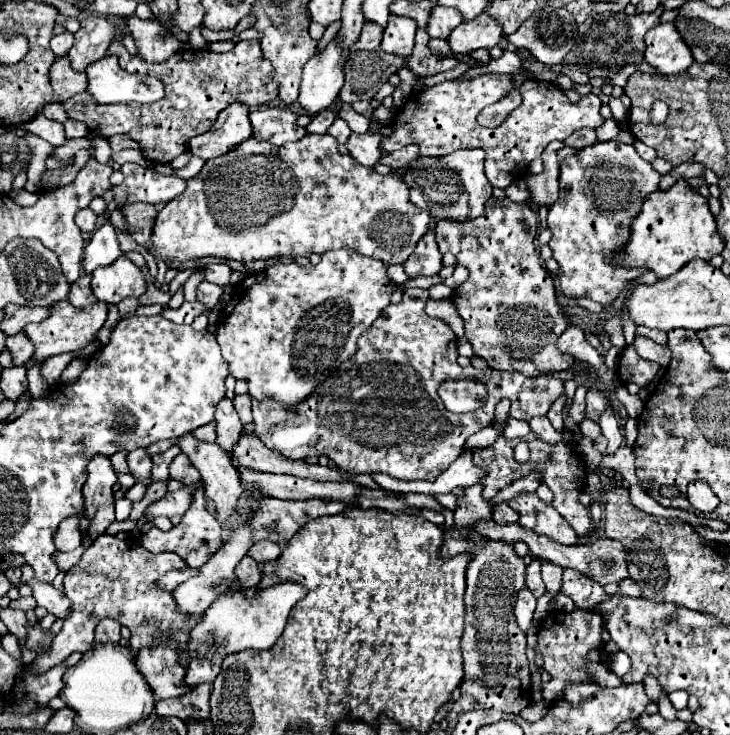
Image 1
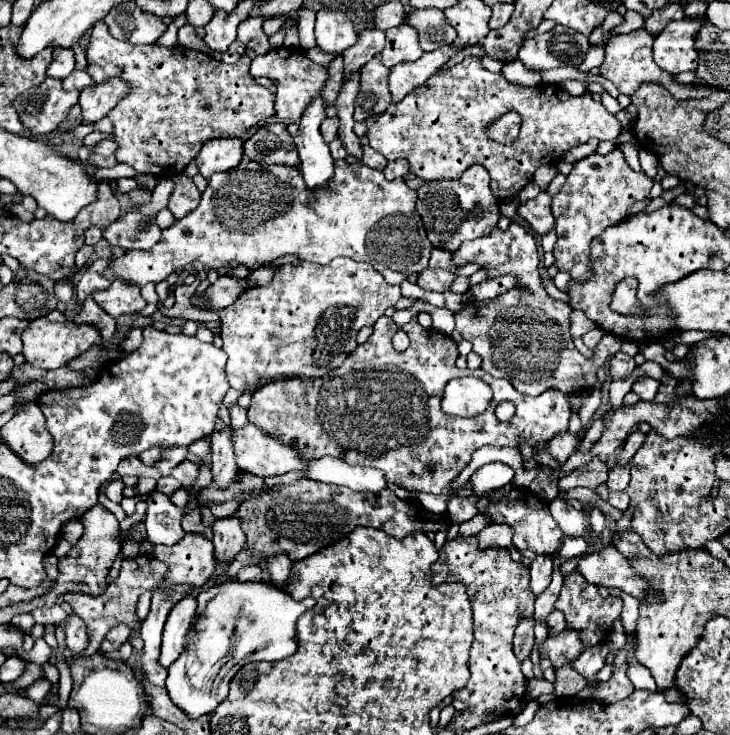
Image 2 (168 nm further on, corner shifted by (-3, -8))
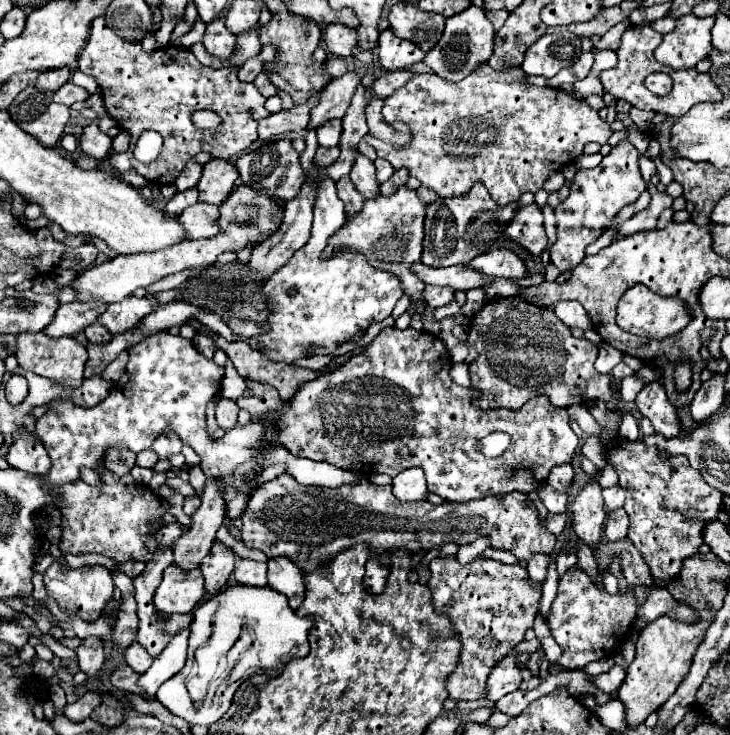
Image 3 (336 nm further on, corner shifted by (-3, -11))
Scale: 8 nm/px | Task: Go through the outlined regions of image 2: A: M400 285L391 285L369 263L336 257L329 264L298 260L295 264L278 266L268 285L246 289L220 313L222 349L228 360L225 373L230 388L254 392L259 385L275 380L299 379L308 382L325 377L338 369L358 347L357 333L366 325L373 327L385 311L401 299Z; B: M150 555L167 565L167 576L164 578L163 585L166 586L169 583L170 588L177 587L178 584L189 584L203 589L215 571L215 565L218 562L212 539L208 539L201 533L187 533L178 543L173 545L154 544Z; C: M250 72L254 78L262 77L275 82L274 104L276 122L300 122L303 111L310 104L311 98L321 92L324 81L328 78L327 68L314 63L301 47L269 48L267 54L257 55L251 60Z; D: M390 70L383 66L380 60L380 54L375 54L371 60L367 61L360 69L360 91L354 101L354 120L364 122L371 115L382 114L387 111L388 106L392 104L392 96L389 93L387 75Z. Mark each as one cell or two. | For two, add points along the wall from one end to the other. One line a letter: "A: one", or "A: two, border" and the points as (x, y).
A: one
B: one
C: one
D: one

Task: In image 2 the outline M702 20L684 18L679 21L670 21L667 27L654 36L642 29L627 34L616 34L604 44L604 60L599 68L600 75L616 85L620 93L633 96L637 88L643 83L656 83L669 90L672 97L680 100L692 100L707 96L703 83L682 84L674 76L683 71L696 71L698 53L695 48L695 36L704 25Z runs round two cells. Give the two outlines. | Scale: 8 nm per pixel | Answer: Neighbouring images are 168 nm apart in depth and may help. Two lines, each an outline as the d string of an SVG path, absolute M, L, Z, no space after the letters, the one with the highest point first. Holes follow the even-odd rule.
M691 18L670 21L659 35L654 36L652 56L657 66L674 76L683 71L696 71L695 36L704 23Z
M637 29L627 34L616 34L616 37L609 39L604 44L604 60L599 68L600 75L609 79L616 85L620 93L626 96L633 96L637 88L643 83L656 83L669 90L672 97L680 100L692 100L707 96L708 92L704 89L703 83L682 84L675 80L674 75L660 69L652 56L652 43L654 35L645 30Z

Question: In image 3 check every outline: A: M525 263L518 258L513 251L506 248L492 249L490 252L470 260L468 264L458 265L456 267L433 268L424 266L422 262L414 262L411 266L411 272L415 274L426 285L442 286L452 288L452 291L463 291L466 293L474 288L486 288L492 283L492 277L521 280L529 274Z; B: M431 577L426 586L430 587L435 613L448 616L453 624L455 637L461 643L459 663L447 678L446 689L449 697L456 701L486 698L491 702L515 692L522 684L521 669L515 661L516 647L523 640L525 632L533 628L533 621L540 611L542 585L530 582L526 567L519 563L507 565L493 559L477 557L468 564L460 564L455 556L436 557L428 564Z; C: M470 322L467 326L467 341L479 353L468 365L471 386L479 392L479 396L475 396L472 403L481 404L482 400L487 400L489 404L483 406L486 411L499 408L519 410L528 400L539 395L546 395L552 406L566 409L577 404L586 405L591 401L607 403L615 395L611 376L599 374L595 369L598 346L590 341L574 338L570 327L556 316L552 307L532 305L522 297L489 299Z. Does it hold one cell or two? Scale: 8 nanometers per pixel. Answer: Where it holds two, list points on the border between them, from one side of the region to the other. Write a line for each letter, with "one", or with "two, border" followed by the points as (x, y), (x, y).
A: two, border (467, 264), (479, 271), (491, 277)
B: two, border (515, 649), (505, 655), (489, 671), (483, 697)
C: one

